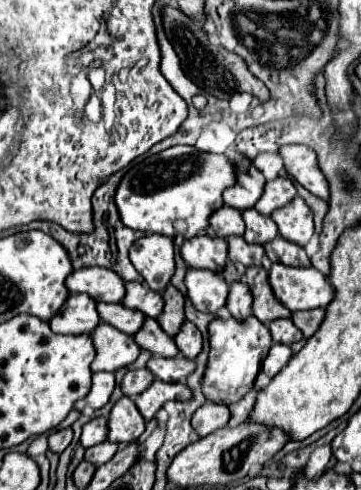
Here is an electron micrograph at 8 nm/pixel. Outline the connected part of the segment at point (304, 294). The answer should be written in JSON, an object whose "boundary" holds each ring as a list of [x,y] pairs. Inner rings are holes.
{"boundary":[[[273,265],[269,271],[269,283],[275,297],[289,307],[291,313],[317,307],[325,309],[335,297],[333,285],[315,267]]]}

